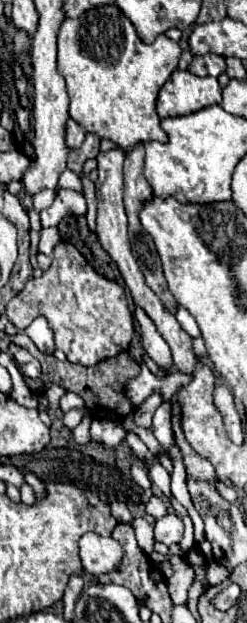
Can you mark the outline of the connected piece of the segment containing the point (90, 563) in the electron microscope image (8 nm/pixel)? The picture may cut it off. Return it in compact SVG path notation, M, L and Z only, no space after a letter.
M95 533L83 535L79 549L85 573L91 573L95 577L115 571L125 557L123 547L113 537L101 537Z

